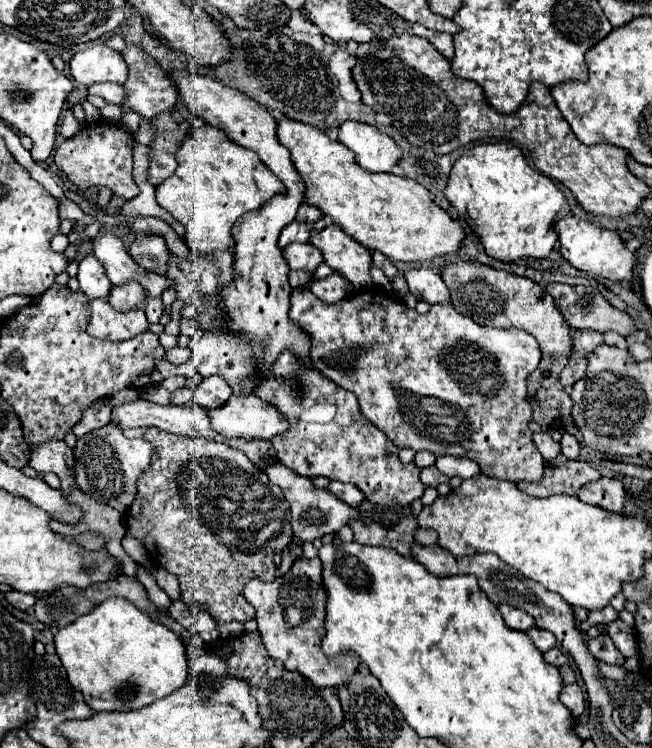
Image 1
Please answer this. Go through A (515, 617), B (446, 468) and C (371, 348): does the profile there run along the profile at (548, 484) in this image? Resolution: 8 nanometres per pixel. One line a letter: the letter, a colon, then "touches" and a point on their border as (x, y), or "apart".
A: apart
B: apart
C: touches (533, 480)

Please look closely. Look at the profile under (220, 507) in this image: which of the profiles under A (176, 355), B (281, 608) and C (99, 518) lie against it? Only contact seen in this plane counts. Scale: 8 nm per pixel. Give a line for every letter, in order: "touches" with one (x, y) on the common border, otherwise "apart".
A: apart
B: touches (246, 598)
C: touches (125, 524)

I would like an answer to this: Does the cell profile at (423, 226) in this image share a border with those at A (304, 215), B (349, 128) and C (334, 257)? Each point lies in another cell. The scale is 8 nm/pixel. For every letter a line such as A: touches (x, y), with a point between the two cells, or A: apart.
A: touches (314, 207)
B: touches (357, 163)
C: touches (350, 236)

